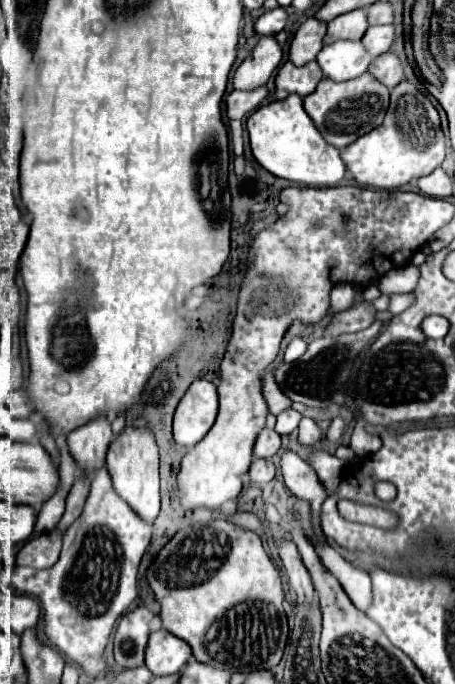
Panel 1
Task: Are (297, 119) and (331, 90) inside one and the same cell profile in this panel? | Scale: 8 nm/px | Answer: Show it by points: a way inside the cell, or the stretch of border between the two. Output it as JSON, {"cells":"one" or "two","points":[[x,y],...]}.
{"cells":"two","points":[[303,98],[303,107],[307,115],[313,120],[318,132],[321,133],[323,139],[329,145],[333,145],[334,148],[340,150]]}

